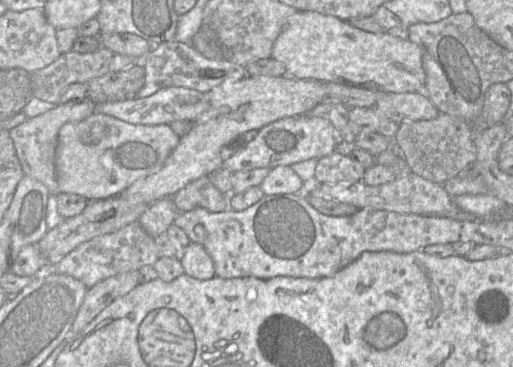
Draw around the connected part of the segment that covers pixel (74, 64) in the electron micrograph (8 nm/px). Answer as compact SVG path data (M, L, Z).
M101 46L93 53L79 53L74 50L61 54L50 65L31 73L33 96L58 105L63 91L72 83L88 83L93 78L109 72L123 70L135 63L131 56L119 54Z

